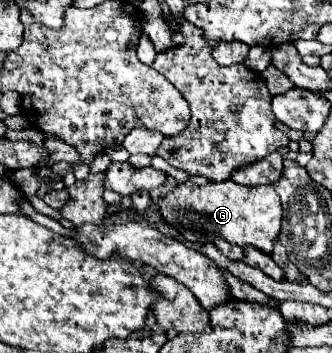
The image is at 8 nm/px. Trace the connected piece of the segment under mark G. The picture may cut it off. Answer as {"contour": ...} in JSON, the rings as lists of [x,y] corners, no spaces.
{"contour":[[[234,180],[224,184],[178,184],[158,202],[162,218],[172,224],[188,242],[204,244],[224,238],[238,246],[256,246],[258,250],[272,254],[274,244],[282,230],[282,206],[274,188],[240,188]]]}

